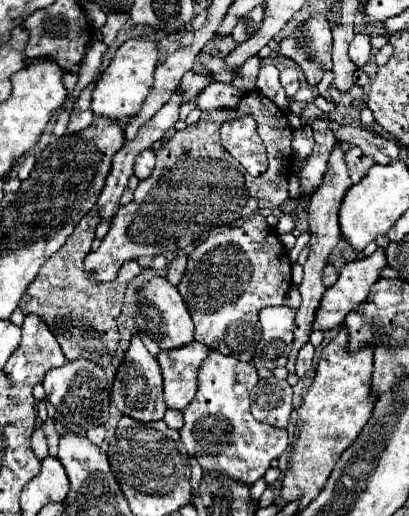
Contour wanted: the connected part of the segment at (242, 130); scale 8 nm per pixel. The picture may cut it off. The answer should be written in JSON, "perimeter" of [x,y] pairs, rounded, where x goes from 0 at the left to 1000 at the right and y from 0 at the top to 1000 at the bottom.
{"perimeter":[[[592,225],[553,236],[538,252],[543,283],[606,329],[616,341],[636,341],[655,326],[655,306],[636,264],[626,256],[626,236],[616,225]]]}

